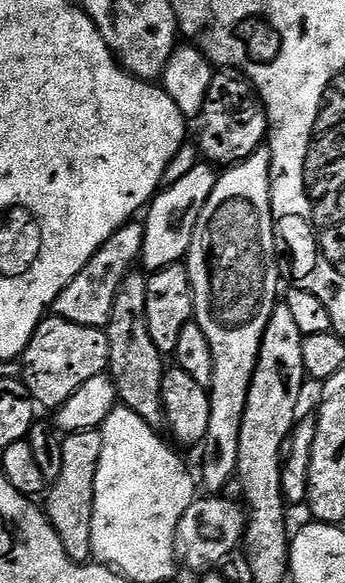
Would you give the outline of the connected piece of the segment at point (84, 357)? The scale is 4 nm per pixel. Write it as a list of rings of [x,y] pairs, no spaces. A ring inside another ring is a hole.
[[[49,315],[37,326],[35,335],[31,335],[31,343],[27,343],[21,352],[19,377],[40,408],[42,405],[49,411],[55,411],[67,403],[67,399],[71,399],[71,395],[75,395],[75,391],[87,383],[87,379],[95,379],[95,375],[108,370],[110,355],[111,343],[107,343],[104,329],[71,323],[62,317]]]

